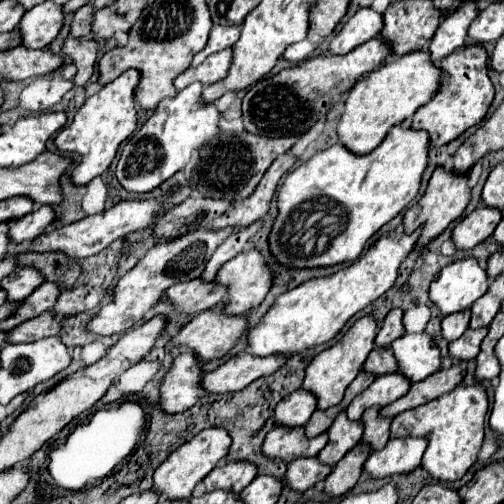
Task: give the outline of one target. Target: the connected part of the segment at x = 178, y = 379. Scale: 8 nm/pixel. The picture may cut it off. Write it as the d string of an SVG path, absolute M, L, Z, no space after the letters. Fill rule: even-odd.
M182 350L160 386L162 410L170 414L184 412L208 396L208 392L200 388L200 376L204 376L204 364L200 364L192 352Z

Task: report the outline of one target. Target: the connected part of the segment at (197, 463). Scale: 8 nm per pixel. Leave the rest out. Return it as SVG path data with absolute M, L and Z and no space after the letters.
M208 428L196 434L192 440L182 444L178 450L174 450L154 472L154 486L156 494L160 494L166 500L186 500L190 498L192 490L208 472L214 470L214 466L220 464L220 460L228 454L232 440L224 428Z

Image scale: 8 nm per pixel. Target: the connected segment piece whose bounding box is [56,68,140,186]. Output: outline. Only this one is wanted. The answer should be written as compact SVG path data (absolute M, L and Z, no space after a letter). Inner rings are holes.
M134 68L126 70L116 80L102 86L100 92L92 94L82 104L82 108L76 112L72 124L58 132L58 136L56 136L58 150L78 156L76 166L74 166L74 174L72 174L74 184L84 186L94 176L100 176L110 166L110 162L114 160L120 142L126 140L136 130L138 114L136 114L136 94L134 94L134 90L136 90L138 82L140 82L140 72L134 70Z

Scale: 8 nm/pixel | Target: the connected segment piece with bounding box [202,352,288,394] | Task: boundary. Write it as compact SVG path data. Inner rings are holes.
M238 352L220 368L208 372L202 380L202 386L214 394L236 392L250 382L272 374L276 368L282 368L286 358L288 356L252 356L250 352Z

